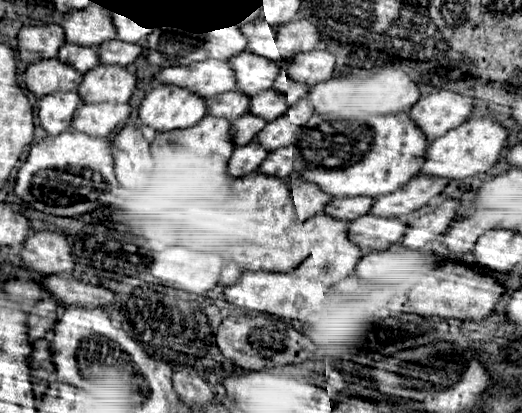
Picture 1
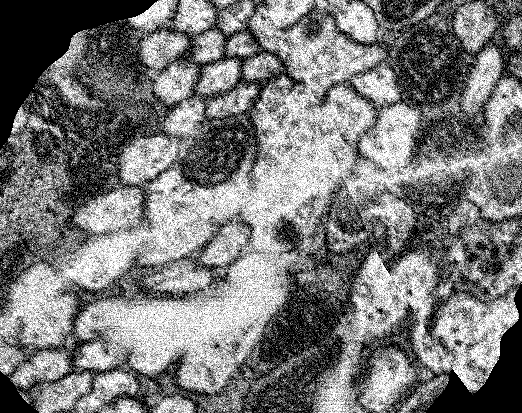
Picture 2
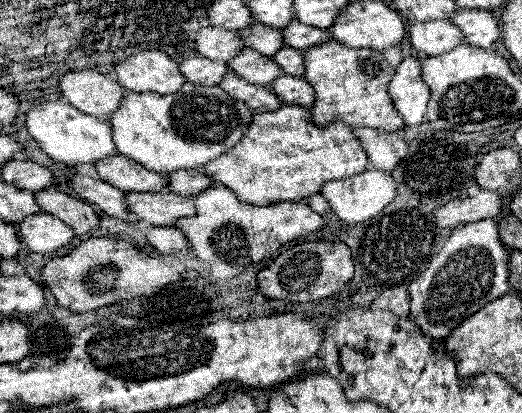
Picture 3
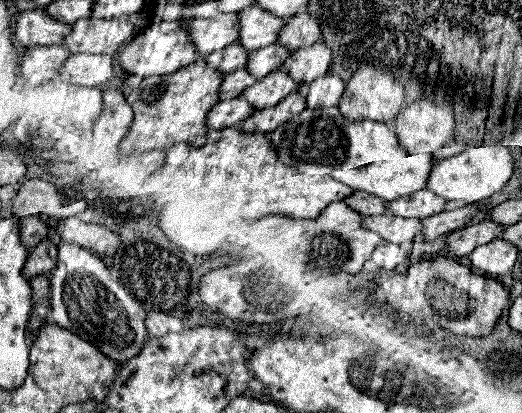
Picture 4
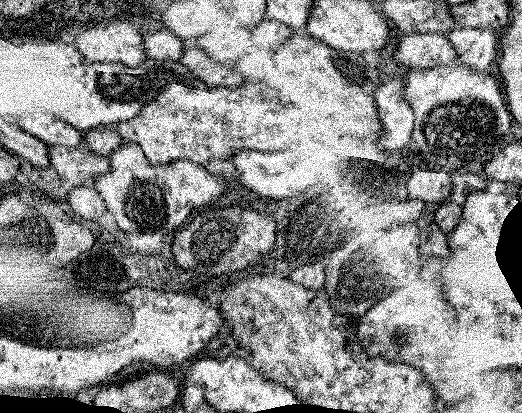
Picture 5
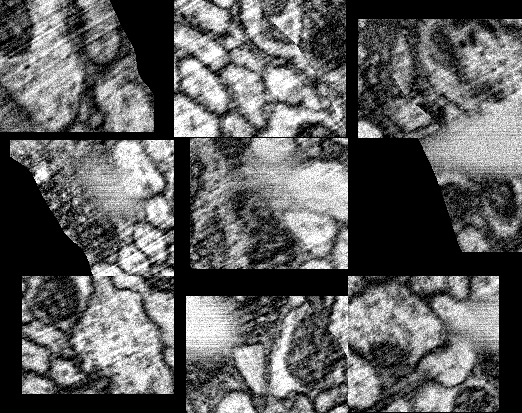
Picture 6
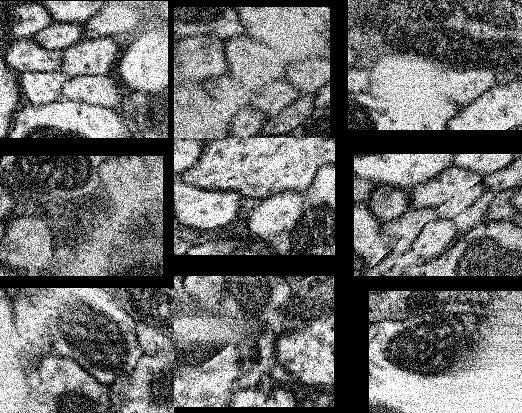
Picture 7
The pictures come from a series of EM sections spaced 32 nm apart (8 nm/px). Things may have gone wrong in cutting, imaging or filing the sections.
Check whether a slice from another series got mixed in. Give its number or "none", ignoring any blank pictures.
none

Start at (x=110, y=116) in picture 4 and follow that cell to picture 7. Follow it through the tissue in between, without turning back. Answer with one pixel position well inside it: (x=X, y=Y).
(x=124, y=180)

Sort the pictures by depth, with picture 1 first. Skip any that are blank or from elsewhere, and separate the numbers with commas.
1, 2, 3, 4, 5, 6, 7

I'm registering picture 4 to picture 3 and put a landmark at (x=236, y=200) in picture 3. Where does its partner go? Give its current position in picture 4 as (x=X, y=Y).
(x=317, y=214)

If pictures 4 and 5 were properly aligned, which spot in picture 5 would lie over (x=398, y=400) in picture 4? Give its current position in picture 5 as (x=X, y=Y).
(x=79, y=343)

